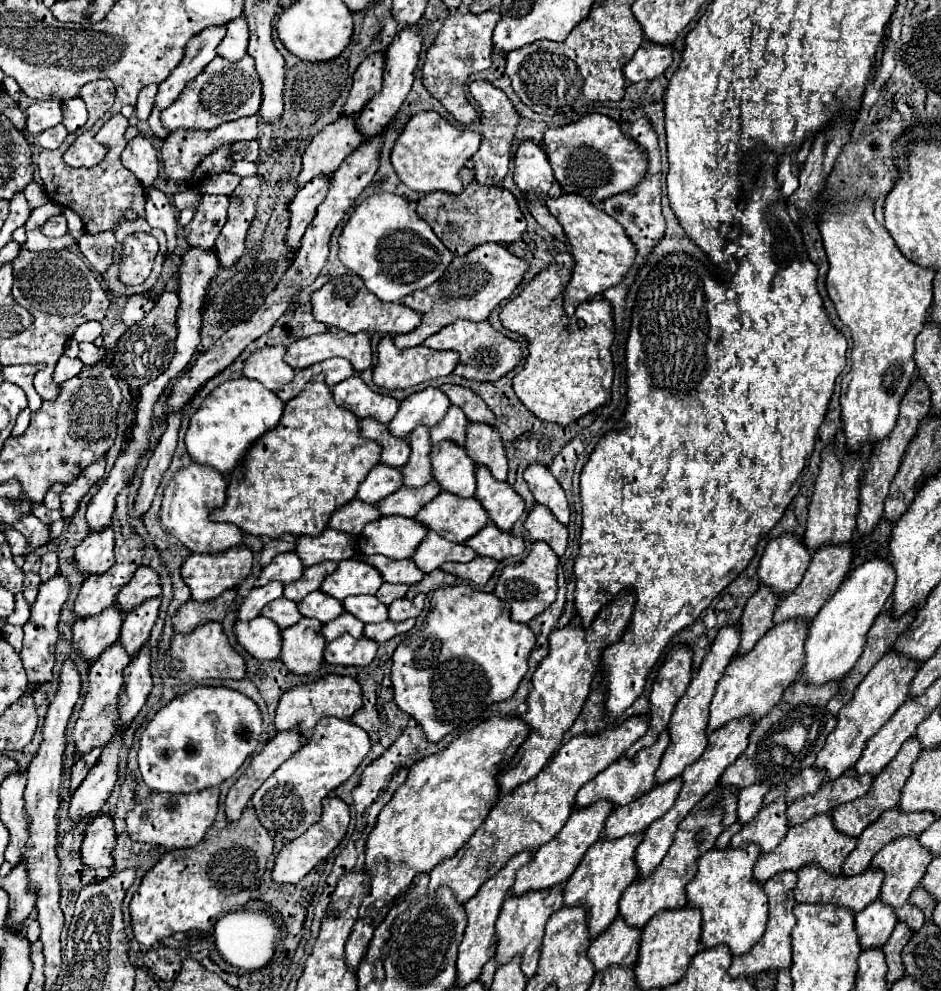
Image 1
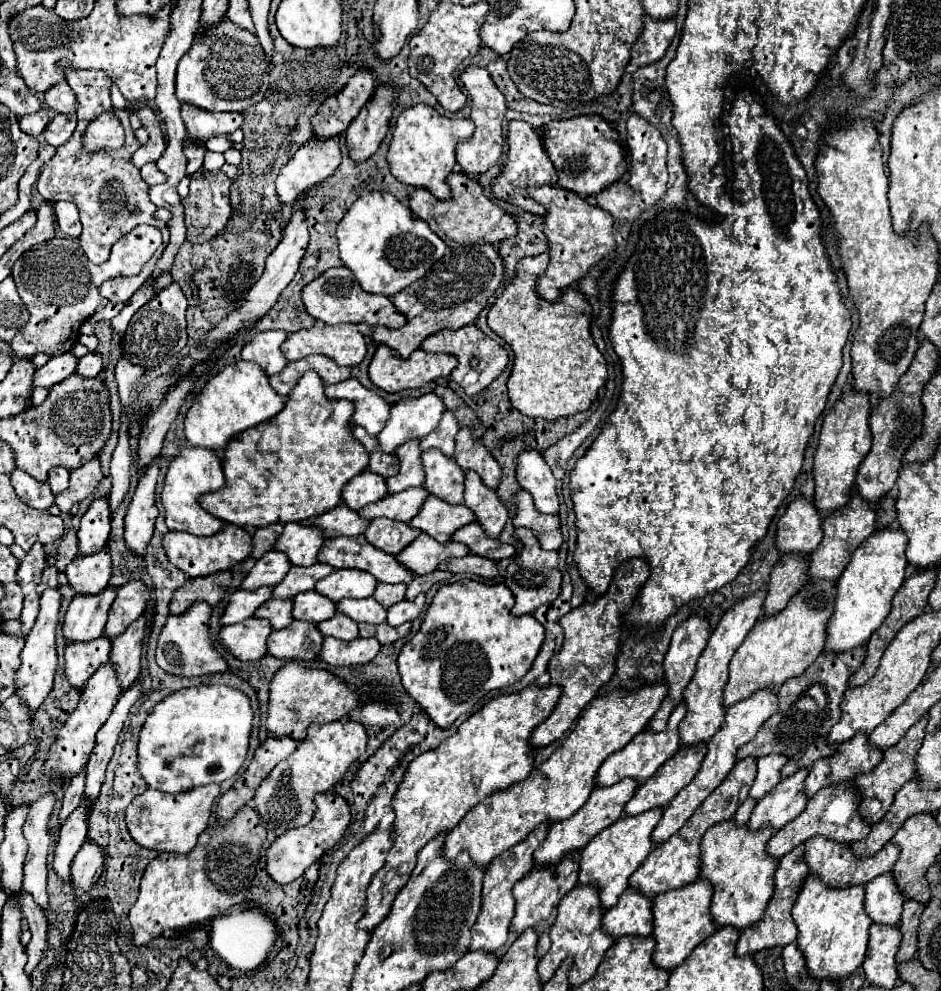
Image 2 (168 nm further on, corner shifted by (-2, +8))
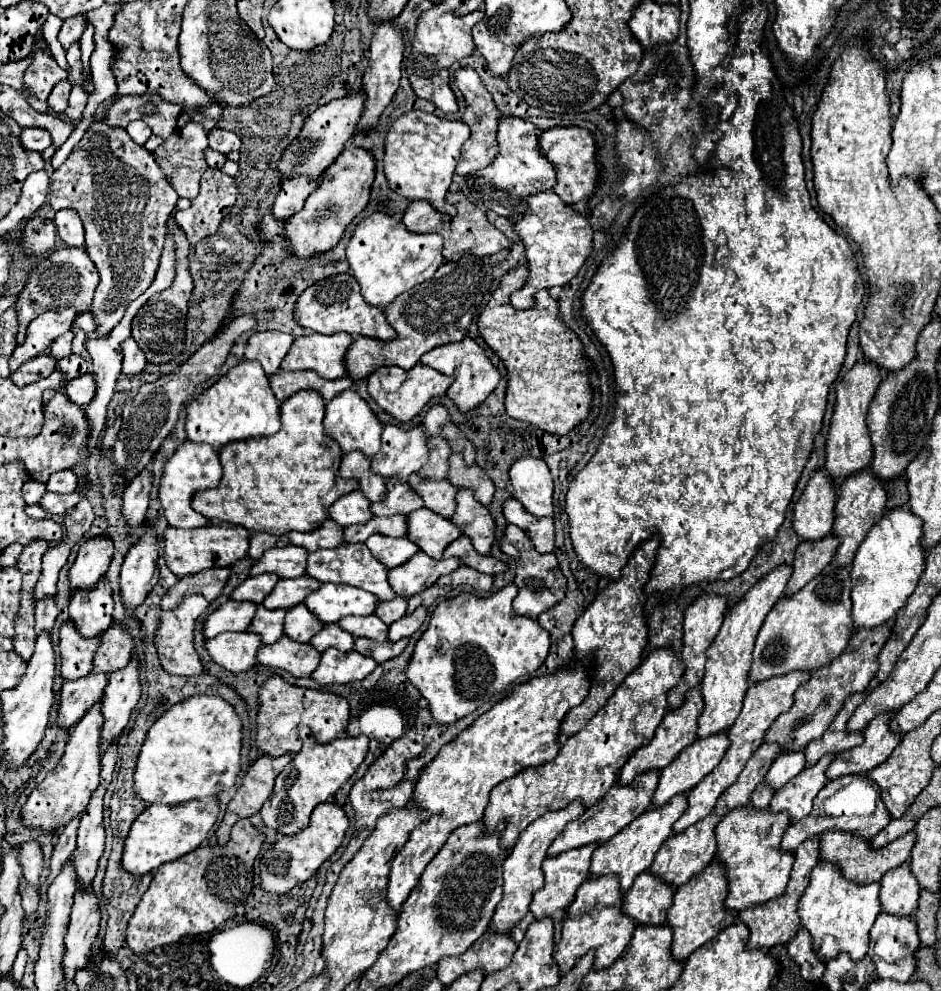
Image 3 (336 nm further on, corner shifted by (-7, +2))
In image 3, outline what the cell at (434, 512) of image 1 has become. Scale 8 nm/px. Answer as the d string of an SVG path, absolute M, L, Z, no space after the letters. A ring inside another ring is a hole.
M421 507L409 515L409 539L433 559L441 559L445 547L461 537L459 527L451 525L447 517L439 517Z

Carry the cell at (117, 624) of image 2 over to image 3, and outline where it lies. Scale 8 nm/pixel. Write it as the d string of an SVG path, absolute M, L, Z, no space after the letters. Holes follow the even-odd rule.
M113 623L107 633L103 633L103 643L99 645L93 661L93 671L111 673L129 663L131 651L135 647L135 641L125 629L123 623Z

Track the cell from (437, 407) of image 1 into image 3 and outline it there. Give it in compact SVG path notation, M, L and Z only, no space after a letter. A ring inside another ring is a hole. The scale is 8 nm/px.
M423 423L401 429L397 425L385 425L381 435L381 451L373 457L371 467L383 477L397 475L401 481L407 481L411 473L425 465L429 457L427 435L423 433Z

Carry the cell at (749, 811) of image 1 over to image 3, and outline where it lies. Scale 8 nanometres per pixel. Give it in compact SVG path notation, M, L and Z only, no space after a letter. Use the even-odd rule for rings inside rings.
M797 751L797 753L783 753L779 755L767 777L765 777L765 783L771 785L773 791L781 789L785 783L789 783L801 769L803 769L803 763L805 763L805 757L803 757L803 751Z

